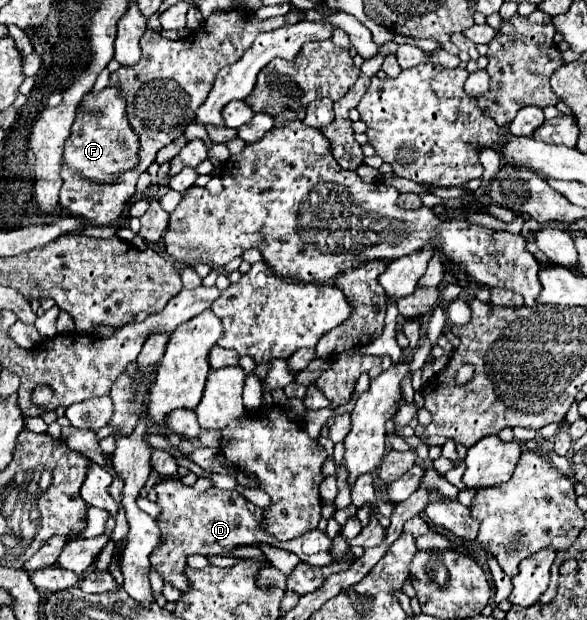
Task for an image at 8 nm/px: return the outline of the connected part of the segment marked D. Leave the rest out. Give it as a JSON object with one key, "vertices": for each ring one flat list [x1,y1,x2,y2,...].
{"vertices":[[171,478,161,480,157,484,157,504,161,508,157,524,165,540,151,554,151,564,167,582,171,582,179,590,187,588,183,572,185,572,185,558,189,554,227,556,237,546,247,546,255,542,277,544,277,540,271,540,271,536,267,536,259,528,259,516,263,516,263,508,247,502,235,490,209,488,207,492,197,492,195,488,183,486,181,480]]}

